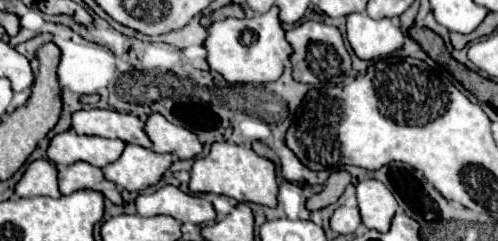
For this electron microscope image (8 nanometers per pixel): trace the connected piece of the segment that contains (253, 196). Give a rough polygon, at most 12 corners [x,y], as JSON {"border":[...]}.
{"border":[[216,142],[190,172],[192,194],[276,208],[276,166]]}

